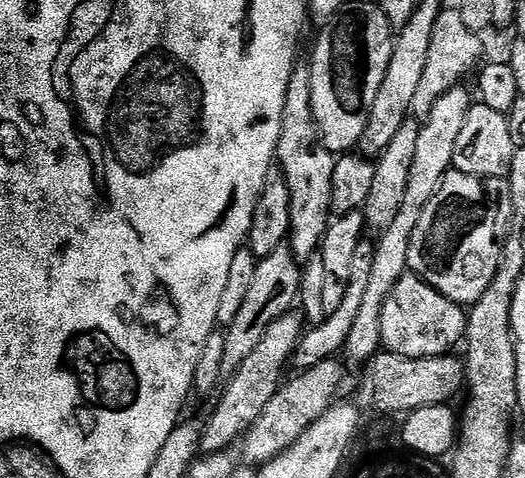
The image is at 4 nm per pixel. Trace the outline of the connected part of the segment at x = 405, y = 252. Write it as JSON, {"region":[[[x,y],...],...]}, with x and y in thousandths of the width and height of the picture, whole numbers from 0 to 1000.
{"region":[[[890,180],[859,184],[832,213],[825,213],[825,230],[817,230],[813,249],[798,262],[794,280],[794,314],[787,328],[787,356],[779,356],[779,389],[771,395],[771,418],[756,439],[743,473],[720,496],[722,513],[712,513],[707,538],[710,540],[710,567],[691,617],[688,649],[665,688],[665,703],[653,726],[651,743],[663,745],[682,766],[697,764],[707,747],[716,745],[730,728],[726,707],[726,649],[733,640],[733,623],[764,590],[768,577],[777,575],[779,563],[779,506],[787,498],[787,481],[794,481],[794,456],[810,439],[817,414],[840,389],[851,362],[863,351],[863,305],[870,305],[870,289],[886,264],[886,247],[893,247],[893,230],[901,215],[901,192]]]}

